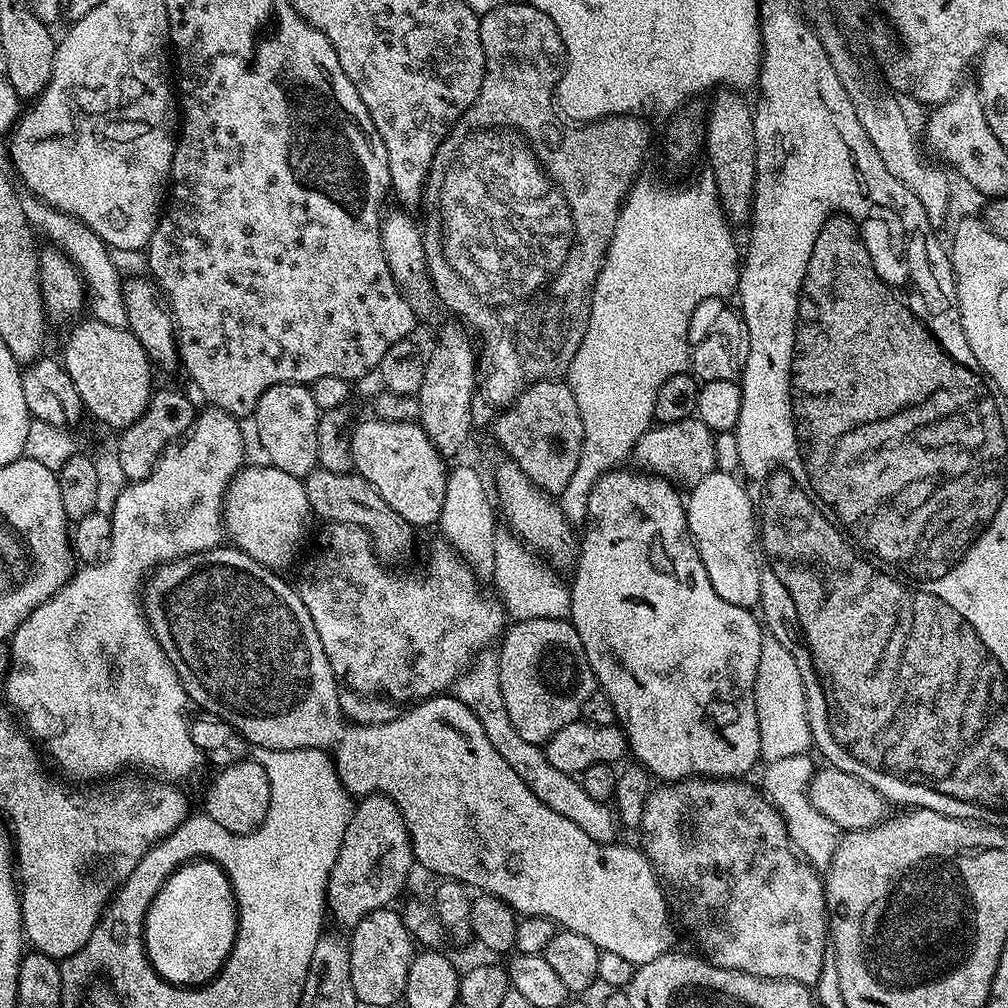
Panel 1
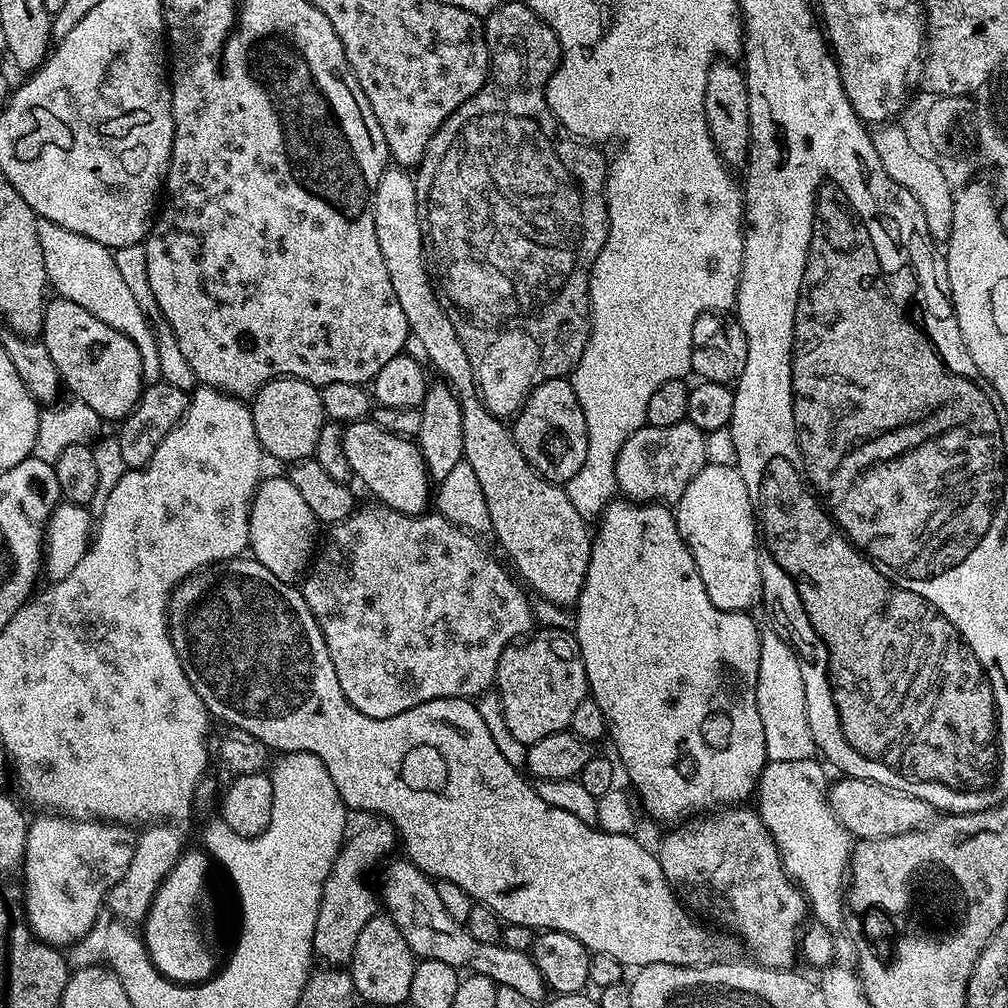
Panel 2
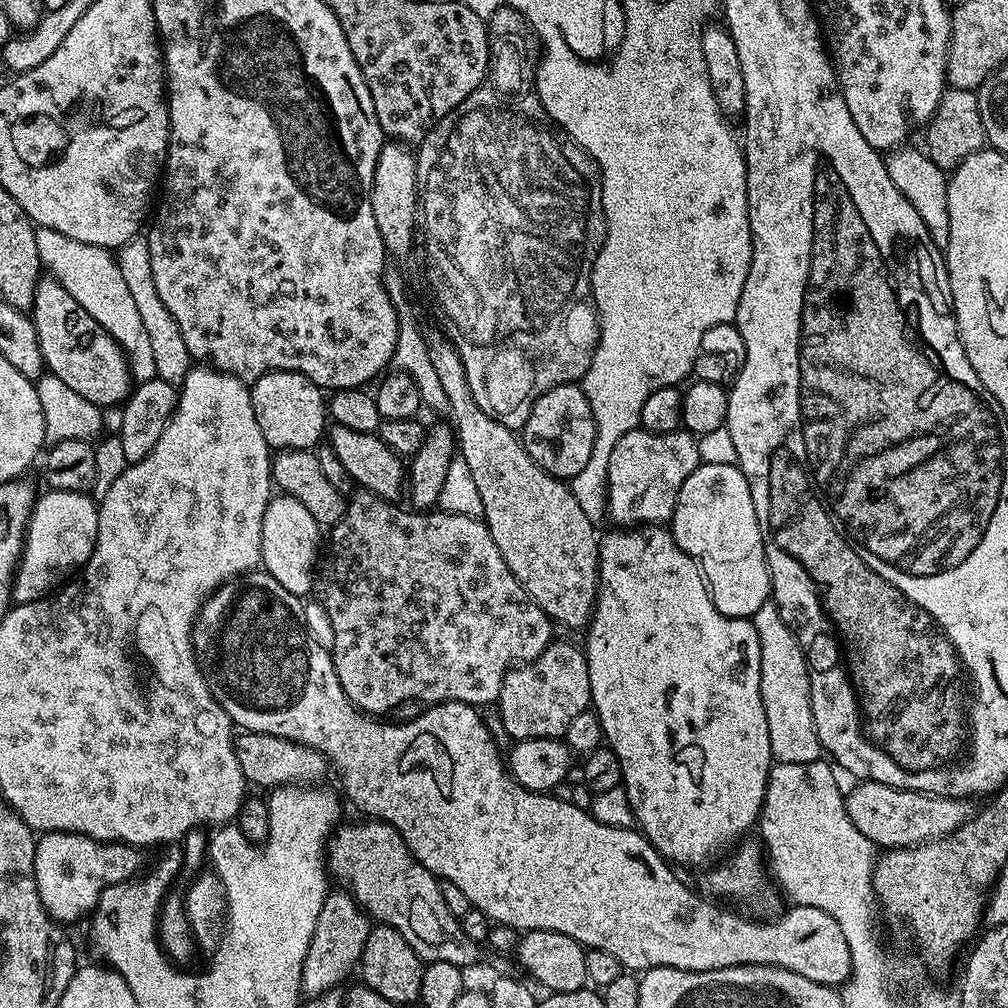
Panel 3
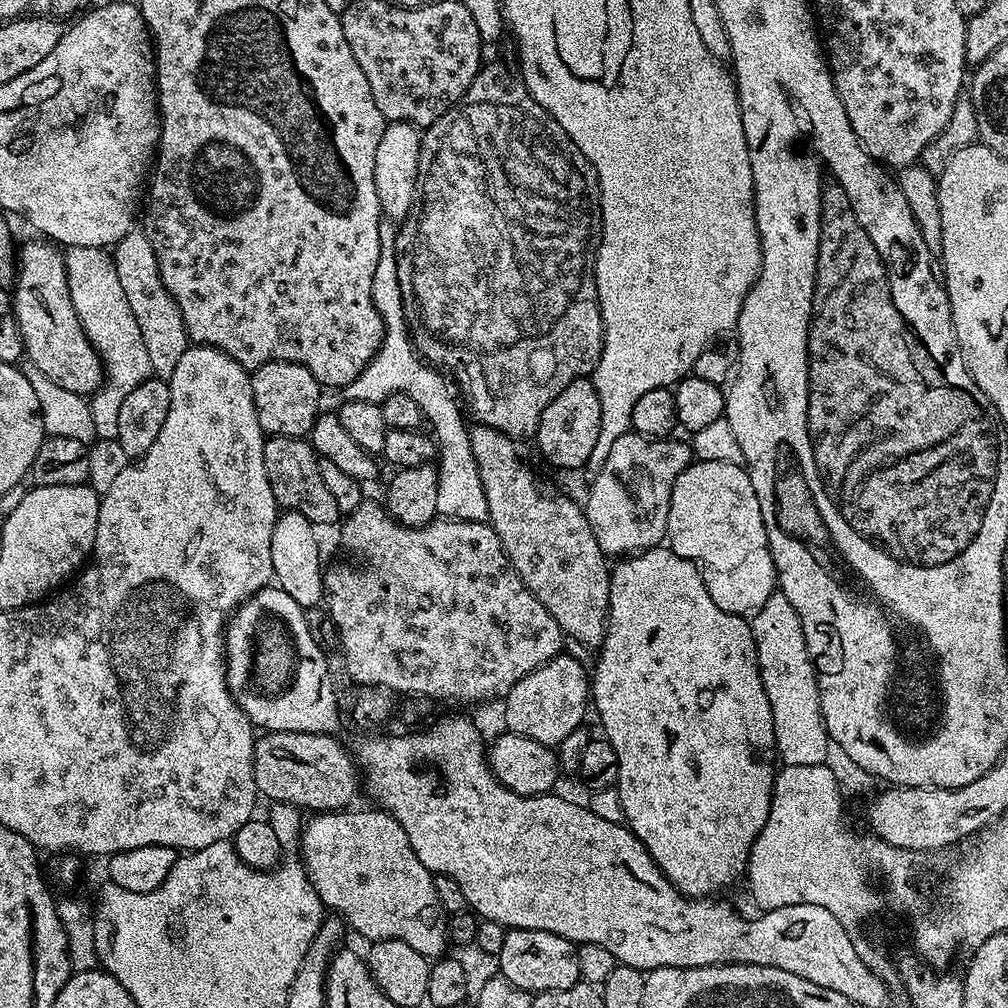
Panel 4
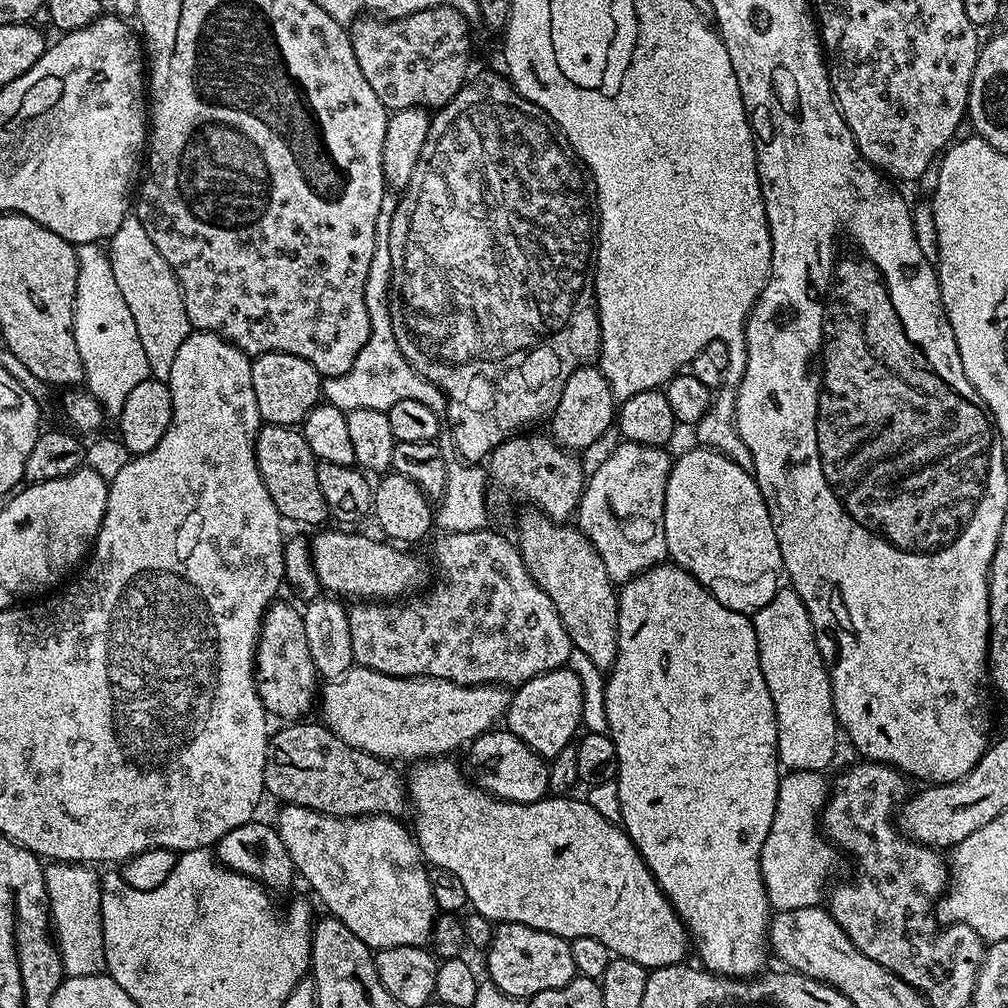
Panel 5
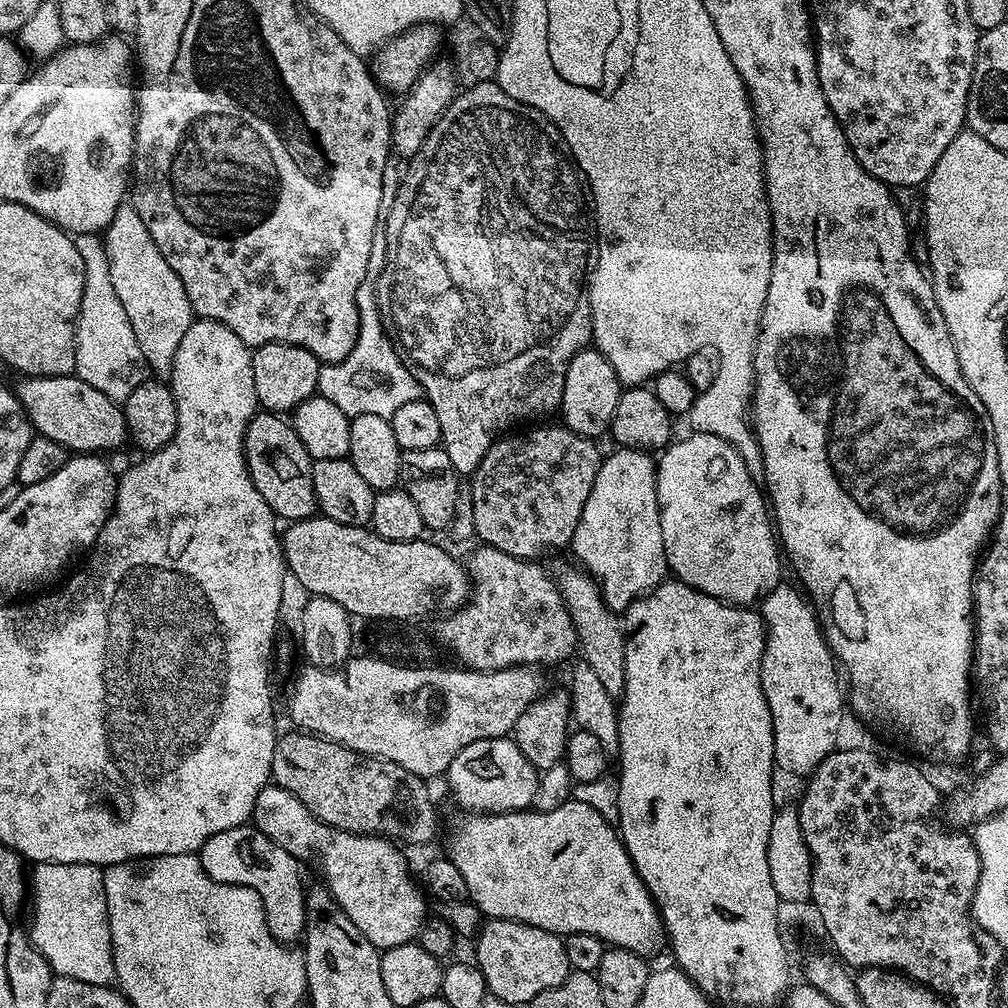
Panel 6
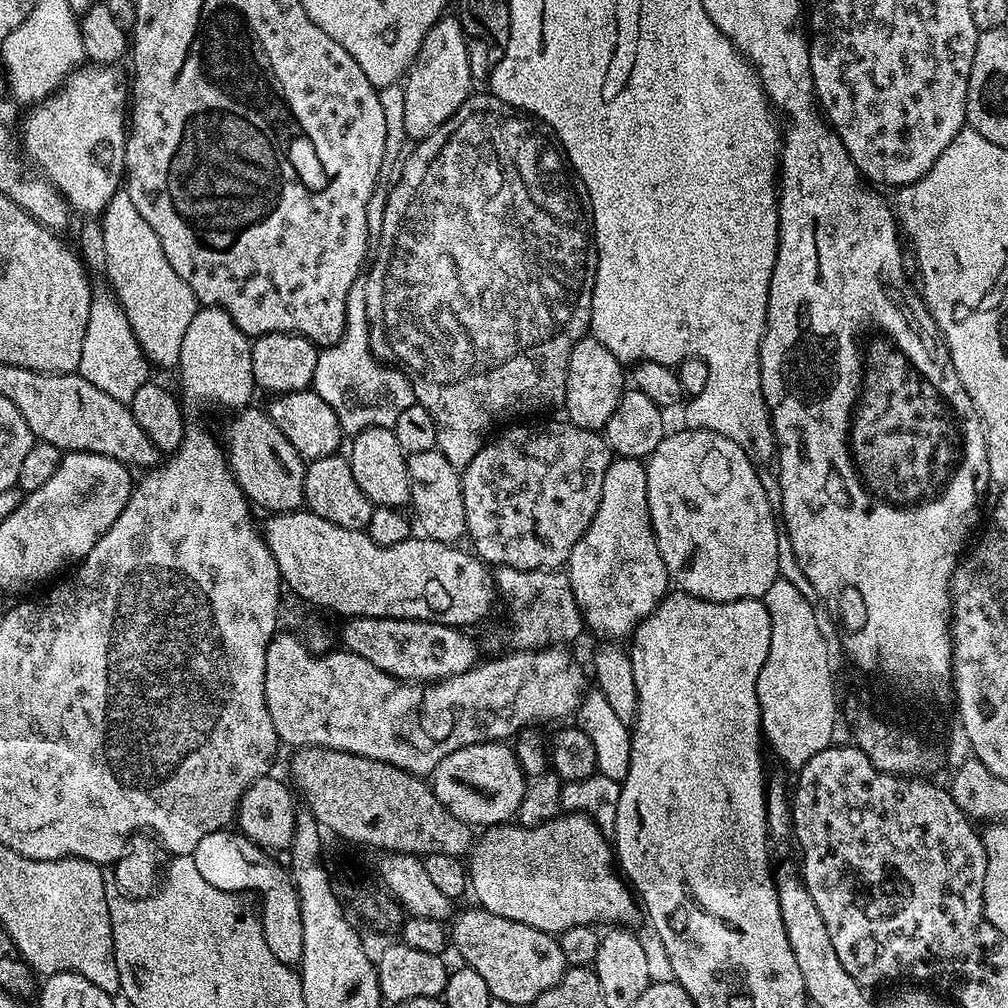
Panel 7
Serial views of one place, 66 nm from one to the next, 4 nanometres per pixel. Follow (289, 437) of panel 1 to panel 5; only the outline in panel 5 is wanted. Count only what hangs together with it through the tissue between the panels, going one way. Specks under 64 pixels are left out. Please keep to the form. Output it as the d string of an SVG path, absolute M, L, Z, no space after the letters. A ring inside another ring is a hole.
M267 352L252 360L254 402L258 402L258 414L264 424L278 426L303 425L310 410L322 400L322 377L306 358L285 352Z

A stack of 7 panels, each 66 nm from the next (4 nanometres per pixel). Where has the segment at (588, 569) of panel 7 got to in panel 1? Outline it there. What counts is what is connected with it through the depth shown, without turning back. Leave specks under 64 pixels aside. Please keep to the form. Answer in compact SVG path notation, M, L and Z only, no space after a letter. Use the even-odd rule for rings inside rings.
M691 416L682 422L657 423L649 428L646 434L642 434L642 438L638 438L631 459L644 464L640 466L645 473L662 480L671 480L677 486L691 486L717 471L715 446L716 436L701 420Z

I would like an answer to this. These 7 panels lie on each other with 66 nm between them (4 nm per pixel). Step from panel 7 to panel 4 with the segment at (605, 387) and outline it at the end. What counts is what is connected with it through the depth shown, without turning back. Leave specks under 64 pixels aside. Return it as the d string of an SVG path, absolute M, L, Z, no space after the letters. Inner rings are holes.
M591 379L575 380L542 412L542 418L536 427L534 443L554 467L580 468L591 461L592 451L598 442L601 422L602 406L599 405L598 394Z

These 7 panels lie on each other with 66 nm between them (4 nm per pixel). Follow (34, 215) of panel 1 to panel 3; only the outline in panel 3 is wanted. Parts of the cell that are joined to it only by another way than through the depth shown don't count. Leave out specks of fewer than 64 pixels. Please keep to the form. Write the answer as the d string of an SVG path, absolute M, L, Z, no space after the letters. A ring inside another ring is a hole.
M37 227L36 241L38 258L47 271L48 268L52 271L49 272L51 279L57 280L66 294L70 294L70 298L74 298L74 302L78 302L78 306L82 306L82 310L86 310L86 314L90 314L90 318L94 318L94 322L98 322L98 326L102 326L102 330L106 330L106 334L118 342L128 360L128 370L133 381L157 379L150 337L146 335L134 297L122 278L122 270L118 270L115 255L102 246L66 238L66 234L58 234L58 230L49 228Z

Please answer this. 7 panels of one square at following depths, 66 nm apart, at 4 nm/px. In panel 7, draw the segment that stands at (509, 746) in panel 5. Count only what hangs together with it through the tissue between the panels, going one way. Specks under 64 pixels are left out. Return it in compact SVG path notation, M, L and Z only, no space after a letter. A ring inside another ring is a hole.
M481 742L446 754L430 774L432 792L462 822L473 826L507 824L520 811L526 777L515 751L504 742Z

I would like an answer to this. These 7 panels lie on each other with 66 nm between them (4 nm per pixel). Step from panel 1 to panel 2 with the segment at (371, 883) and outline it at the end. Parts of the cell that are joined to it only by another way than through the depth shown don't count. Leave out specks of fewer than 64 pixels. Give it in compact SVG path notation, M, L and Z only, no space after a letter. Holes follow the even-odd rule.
M380 818L375 822L377 824L368 824L356 833L353 831L345 839L340 845L340 853L336 856L330 874L324 879L322 902L318 906L318 918L314 926L312 951L315 959L325 965L347 965L354 954L358 934L362 934L362 926L366 926L366 922L370 922L370 918L377 915L378 896L375 891L372 893L372 888L368 885L368 871L375 864L383 865L392 856L392 847L397 847L398 837L395 828L387 820Z

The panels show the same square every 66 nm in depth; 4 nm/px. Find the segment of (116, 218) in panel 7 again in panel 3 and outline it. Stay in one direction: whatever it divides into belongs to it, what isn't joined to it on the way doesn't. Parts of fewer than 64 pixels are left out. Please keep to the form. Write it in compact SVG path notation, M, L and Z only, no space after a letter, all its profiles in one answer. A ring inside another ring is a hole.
M137 238L126 242L115 253L115 257L118 270L122 270L122 278L134 297L138 315L142 317L146 335L150 337L156 375L159 379L178 386L186 378L188 371L194 367L194 361L186 350L186 342L182 338L182 330L178 330L178 322L174 322L162 298L158 298L158 290L154 287L154 274L150 274L150 250L147 239Z

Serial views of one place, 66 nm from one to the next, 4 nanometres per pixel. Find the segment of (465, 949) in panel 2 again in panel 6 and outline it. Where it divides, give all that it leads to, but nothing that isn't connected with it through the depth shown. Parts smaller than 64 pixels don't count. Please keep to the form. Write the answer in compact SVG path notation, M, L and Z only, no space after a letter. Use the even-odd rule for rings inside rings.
M269 784L259 792L258 798L255 799L252 822L256 828L262 830L267 837L273 838L296 859L306 860L317 854L320 872L324 878L322 882L328 889L329 896L338 902L339 908L375 948L383 950L408 944L419 935L424 921L421 913L424 910L425 897L419 885L414 884L408 862L400 852L402 850L393 841L381 835L362 835L359 832L340 831L330 827L322 823L308 807L299 802L294 794L275 784Z

